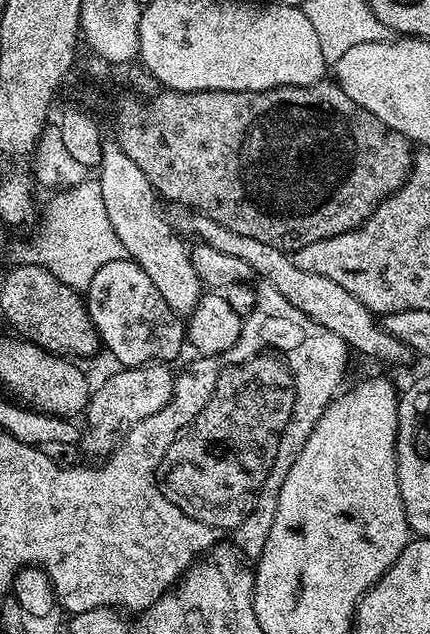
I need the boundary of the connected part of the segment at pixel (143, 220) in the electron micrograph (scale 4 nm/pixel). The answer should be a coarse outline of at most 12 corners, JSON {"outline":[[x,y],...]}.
{"outline":[[119,143],[97,180],[130,259],[180,317],[205,288],[184,236]]}

